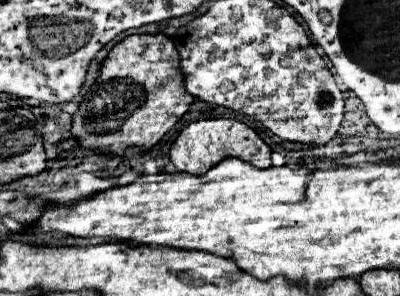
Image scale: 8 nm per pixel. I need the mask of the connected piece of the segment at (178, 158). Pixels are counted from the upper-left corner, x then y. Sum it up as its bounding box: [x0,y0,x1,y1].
[169,119,271,175]

